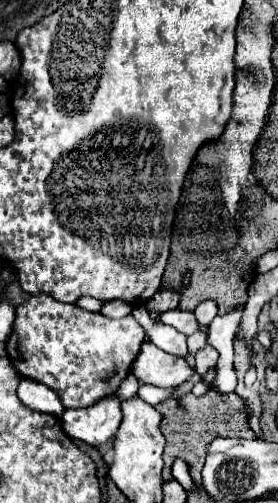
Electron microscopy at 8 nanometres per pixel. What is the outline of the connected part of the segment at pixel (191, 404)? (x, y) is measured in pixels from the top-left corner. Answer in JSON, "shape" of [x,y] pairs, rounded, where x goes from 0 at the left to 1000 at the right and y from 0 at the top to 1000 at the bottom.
{"shape":[[[752,771],[730,787],[694,787],[694,783],[665,783],[644,795],[608,795],[586,803],[558,807],[586,835],[572,843],[579,863],[601,875],[586,911],[594,911],[594,926],[586,926],[586,954],[608,958],[622,954],[615,942],[615,926],[637,911],[651,911],[658,918],[673,918],[680,934],[694,938],[694,954],[723,958],[723,934],[730,934],[730,918],[737,918],[737,903],[752,883],[766,879],[766,871],[824,871],[824,867],[903,867],[903,847],[896,847],[896,823],[881,811],[881,795],[867,787],[853,787],[845,779],[831,783],[795,783],[773,771]]]}

